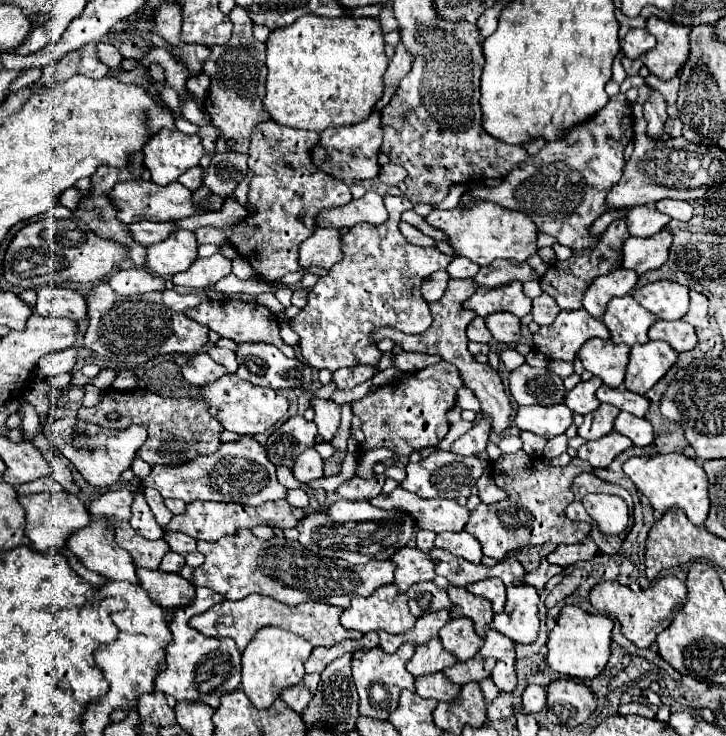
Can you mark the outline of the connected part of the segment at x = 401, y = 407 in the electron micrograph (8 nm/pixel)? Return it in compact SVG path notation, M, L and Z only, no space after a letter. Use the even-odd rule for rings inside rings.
M439 362L413 372L407 380L385 384L377 388L375 394L351 402L353 414L363 420L365 444L361 452L385 446L397 456L409 456L413 450L435 446L449 432L445 414L455 406L455 394L461 386L463 380L459 378L459 370L449 362Z

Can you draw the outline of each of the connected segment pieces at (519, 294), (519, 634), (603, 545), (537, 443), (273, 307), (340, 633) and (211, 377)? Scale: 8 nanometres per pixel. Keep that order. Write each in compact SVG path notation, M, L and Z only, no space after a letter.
M509 282L497 288L481 286L463 302L463 308L473 310L477 316L489 316L495 312L511 312L519 318L531 312L531 300L523 294L521 282Z
M529 584L507 586L507 604L501 614L495 614L489 628L505 634L515 644L531 644L537 640L539 594Z
M593 524L591 538L597 542L599 552L603 552L603 554L615 554L615 552L621 548L621 542L623 542L623 538L627 536L627 532L629 532L629 528L627 528L623 534L619 534L619 536L605 536L605 534L601 534L599 528Z
M521 432L521 440L523 440L523 450L529 456L541 456L543 454L543 448L547 444L547 440L541 440L533 432Z
M267 292L267 294L259 294L259 296L257 296L257 302L263 304L263 306L267 306L273 314L279 314L279 312L283 310L283 306L279 304L279 300L277 300L271 292Z
M251 594L249 598L243 598L243 600L237 600L237 602L225 600L225 602L217 604L217 606L213 606L213 608L209 608L207 612L193 616L189 620L189 626L195 628L197 632L201 632L203 636L217 636L217 638L225 638L227 636L227 638L233 638L239 650L243 650L251 642L253 634L259 628L263 628L263 626L277 626L277 628L289 630L289 632L305 638L313 646L335 646L341 640L347 640L347 638L359 640L363 636L359 632L345 630L339 624L339 614L341 612L343 612L341 608L331 606L331 604L307 602L307 604L299 604L299 606L287 606L287 604L275 602L273 598Z
M205 352L191 356L189 364L183 368L183 378L193 386L211 384L217 378L221 378L223 374L227 374L227 370L223 366L219 366L217 362L213 362Z

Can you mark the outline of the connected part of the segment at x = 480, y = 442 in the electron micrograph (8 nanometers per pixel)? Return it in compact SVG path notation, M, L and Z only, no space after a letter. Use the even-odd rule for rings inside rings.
M481 416L481 420L477 422L477 426L473 426L467 434L463 434L459 440L453 442L451 452L457 456L477 456L481 452L485 452L487 448L487 440L489 440L489 422L485 416Z

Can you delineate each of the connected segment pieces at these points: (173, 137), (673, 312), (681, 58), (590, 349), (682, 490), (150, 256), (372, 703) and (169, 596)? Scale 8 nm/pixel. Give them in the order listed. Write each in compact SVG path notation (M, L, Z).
M159 130L143 146L145 166L155 184L175 182L185 170L199 164L203 156L201 138L197 134L183 134L179 130Z
M671 280L645 284L633 292L633 298L659 320L679 320L689 310L689 288Z
M653 16L647 20L647 30L657 38L657 46L643 54L643 64L659 80L675 78L689 54L691 28L669 24Z
M591 338L583 344L577 356L583 362L583 368L601 378L605 386L619 388L625 378L629 350L631 348L627 344L613 344L611 340Z
M665 454L665 456L641 456L629 458L623 464L623 472L635 484L635 488L645 494L653 506L653 510L665 514L671 508L683 510L687 518L695 526L703 526L709 514L709 498L707 498L707 476L701 464L683 454Z
M177 230L167 240L147 248L147 268L163 278L185 272L197 258L197 246L195 232Z
M403 644L395 654L385 654L379 646L369 652L353 652L353 682L359 692L359 714L367 718L387 720L397 710L401 690L415 692L415 678L405 670L405 664L413 656L413 646Z
M137 568L137 576L147 594L151 594L153 602L157 602L161 608L189 606L195 600L195 586L179 574Z

